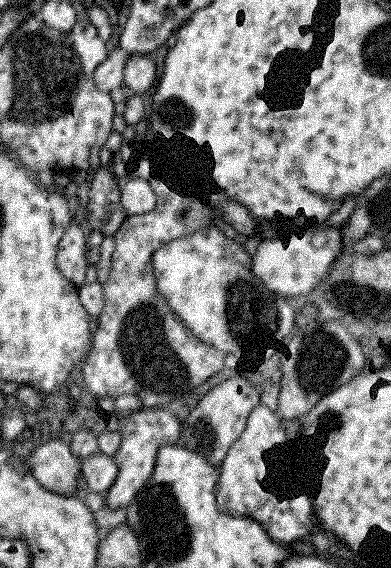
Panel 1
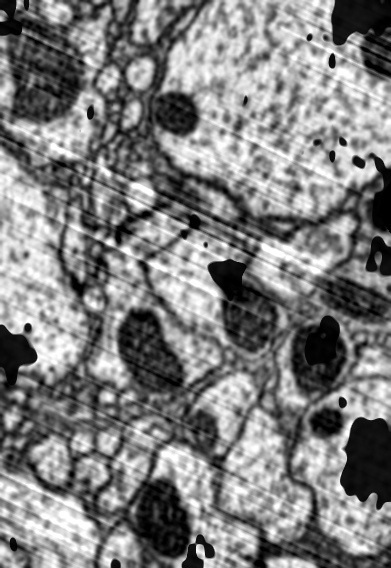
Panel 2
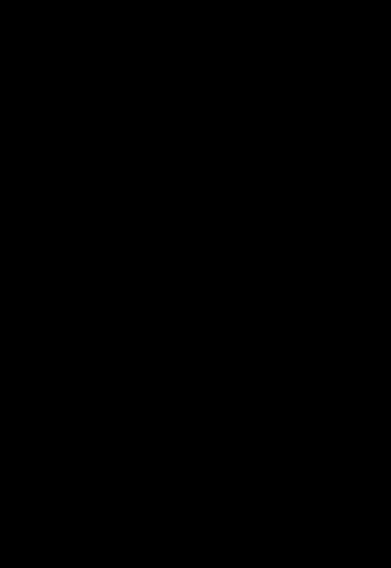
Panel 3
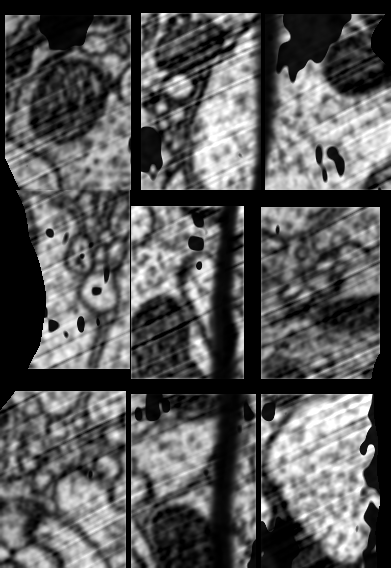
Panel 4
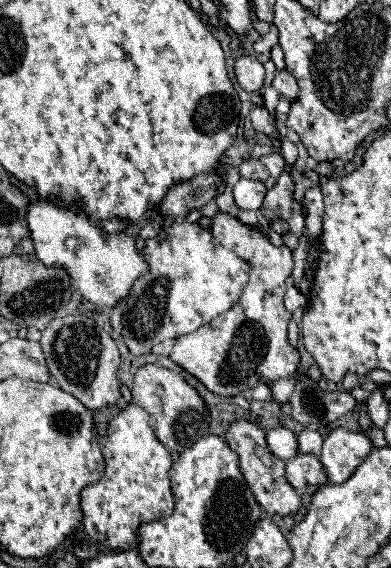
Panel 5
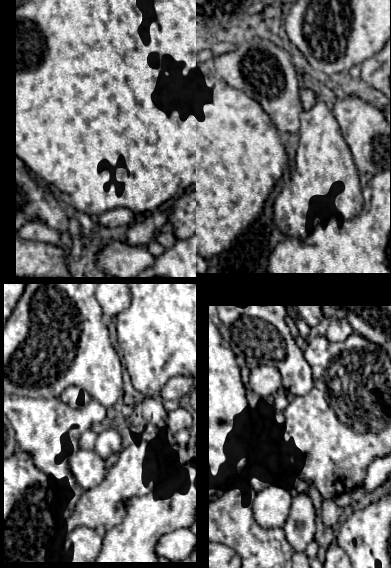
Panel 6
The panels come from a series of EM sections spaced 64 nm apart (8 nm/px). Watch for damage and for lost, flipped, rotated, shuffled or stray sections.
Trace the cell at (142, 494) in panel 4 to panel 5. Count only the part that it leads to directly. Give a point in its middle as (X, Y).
(306, 469)

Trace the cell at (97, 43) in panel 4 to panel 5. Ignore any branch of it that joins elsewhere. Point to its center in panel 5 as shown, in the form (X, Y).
(334, 10)

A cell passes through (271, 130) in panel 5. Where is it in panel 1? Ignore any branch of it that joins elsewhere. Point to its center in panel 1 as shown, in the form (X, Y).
(133, 113)

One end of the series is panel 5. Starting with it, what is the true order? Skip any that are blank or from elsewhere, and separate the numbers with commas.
5, 2, 1, 6, 4

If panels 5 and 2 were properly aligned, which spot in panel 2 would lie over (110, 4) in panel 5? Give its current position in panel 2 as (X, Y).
(280, 4)

